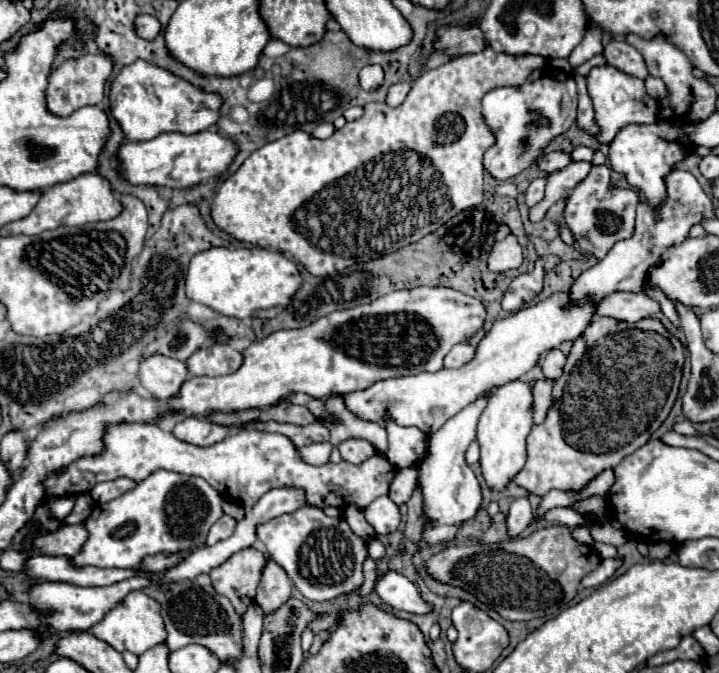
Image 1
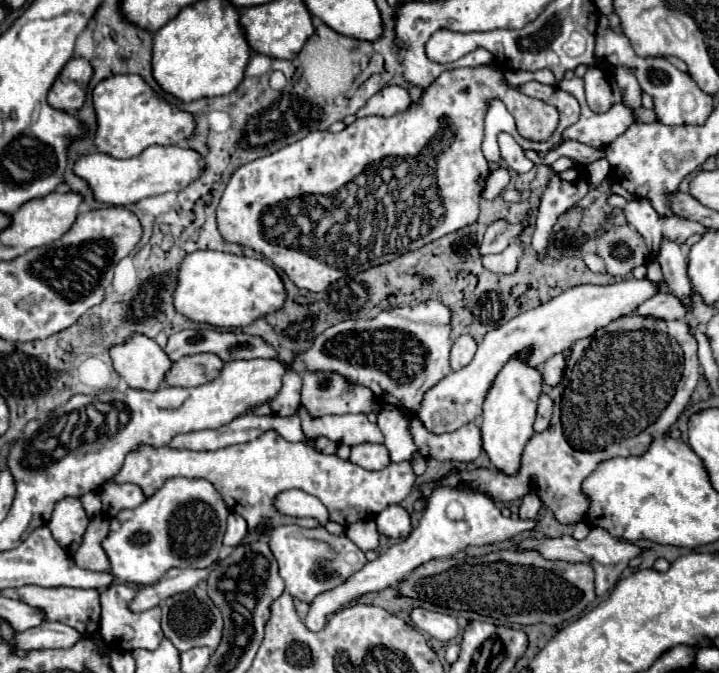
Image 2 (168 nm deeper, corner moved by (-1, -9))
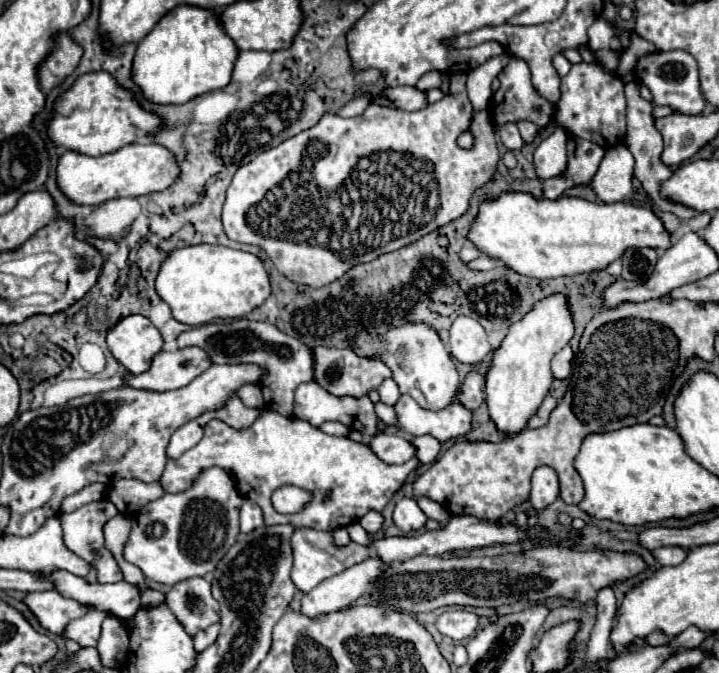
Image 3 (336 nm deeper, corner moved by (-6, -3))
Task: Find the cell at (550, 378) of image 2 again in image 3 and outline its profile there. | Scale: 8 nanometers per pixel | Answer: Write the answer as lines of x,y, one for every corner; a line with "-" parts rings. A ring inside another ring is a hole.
563,347
551,361
551,371
555,379
567,379
571,373
571,359
573,359
573,351
571,347

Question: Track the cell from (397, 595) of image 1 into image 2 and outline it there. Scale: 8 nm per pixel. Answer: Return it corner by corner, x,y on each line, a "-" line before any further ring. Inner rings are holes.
414,607
410,611
410,619
420,631
428,633
430,637
434,637
438,641
450,641
458,633
456,619
450,617
450,615
444,615
444,613
436,613
436,611
428,611
428,609
422,609
422,607

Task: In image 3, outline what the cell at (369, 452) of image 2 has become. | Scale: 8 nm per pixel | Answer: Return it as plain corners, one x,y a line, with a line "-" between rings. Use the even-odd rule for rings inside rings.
381,433
375,435
369,443
375,455
385,463
405,463
415,457
417,449
411,439
403,433

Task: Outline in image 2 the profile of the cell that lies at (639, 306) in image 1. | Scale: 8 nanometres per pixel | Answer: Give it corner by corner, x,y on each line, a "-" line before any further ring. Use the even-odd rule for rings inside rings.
660,291
654,297
646,299
634,313
640,317
654,317
654,319
670,321
670,319
684,319
688,309
684,305
680,305
680,301
676,301
676,297

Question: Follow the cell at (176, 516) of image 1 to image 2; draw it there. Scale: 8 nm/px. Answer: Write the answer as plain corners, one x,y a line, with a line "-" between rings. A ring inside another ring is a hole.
172,477
134,509
110,519
110,533
102,541
112,575
134,585
152,585
172,567
208,567
218,559
230,511
212,483
204,479

